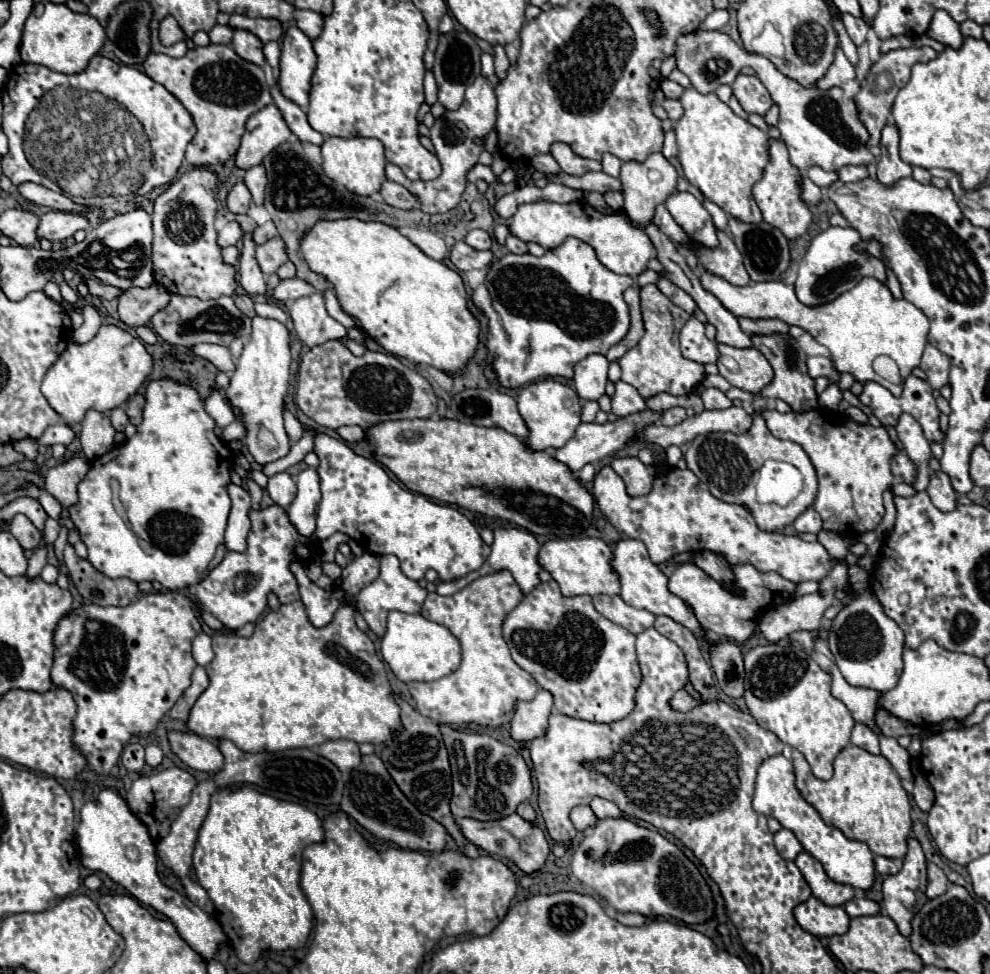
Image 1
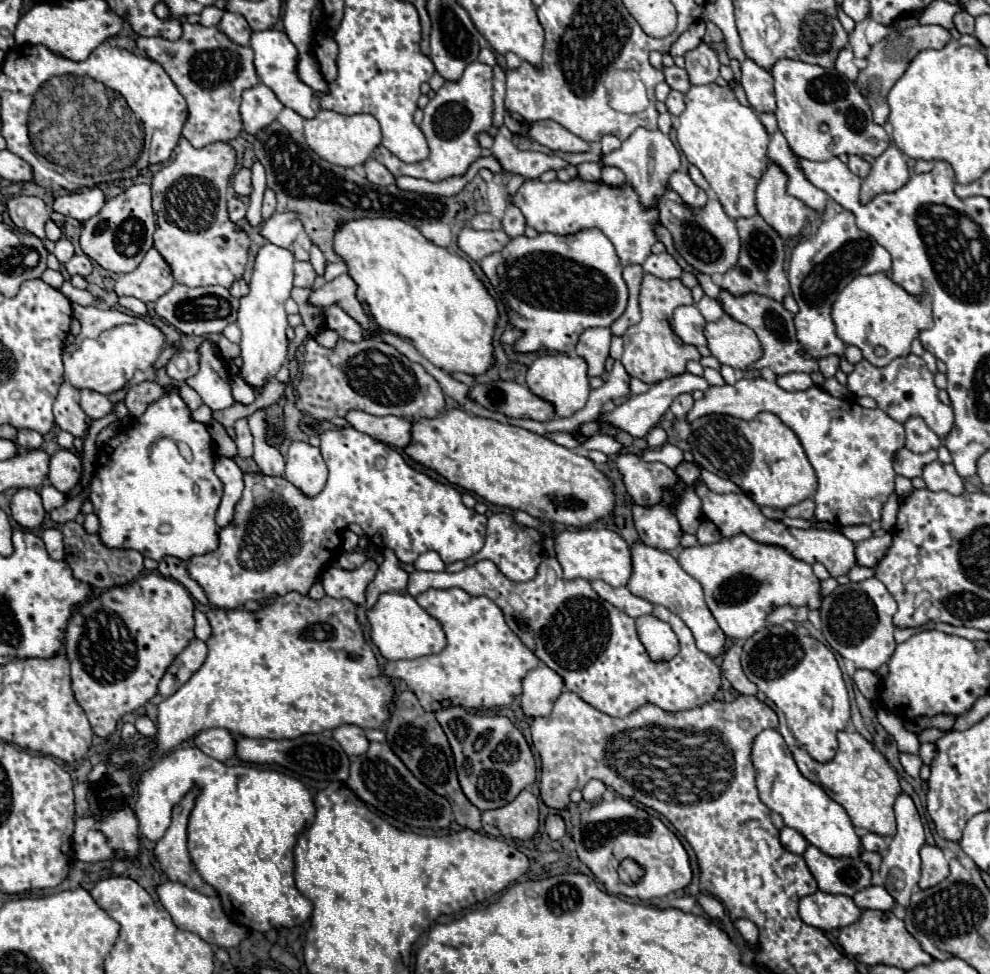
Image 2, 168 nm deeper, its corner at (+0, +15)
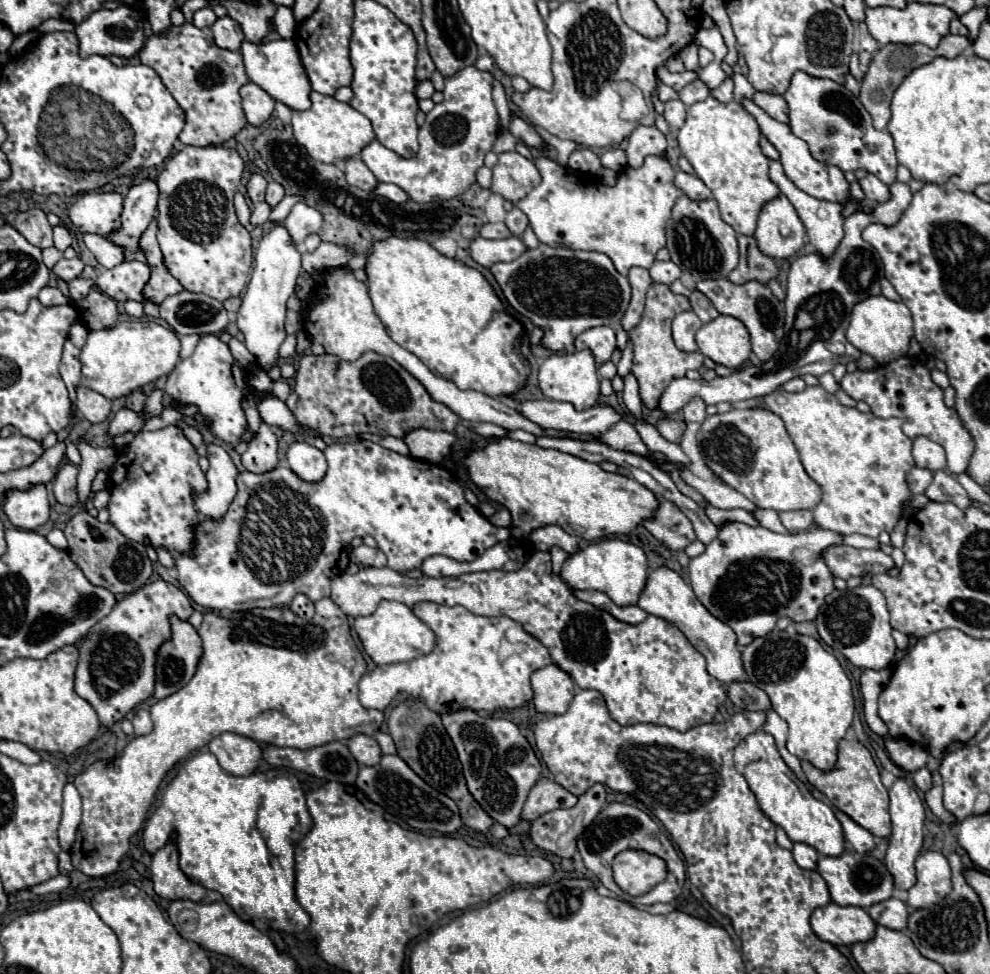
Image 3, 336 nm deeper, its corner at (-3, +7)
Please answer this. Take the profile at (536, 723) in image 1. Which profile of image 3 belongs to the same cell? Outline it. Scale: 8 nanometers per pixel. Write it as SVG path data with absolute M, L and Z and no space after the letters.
M553 663L531 675L531 687L535 693L533 705L545 715L563 715L577 691L577 685L571 681L571 677L567 677L567 673Z

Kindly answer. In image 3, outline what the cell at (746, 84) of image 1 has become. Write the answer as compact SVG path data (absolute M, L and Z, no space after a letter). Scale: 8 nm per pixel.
M757 91L757 93L753 95L753 103L759 105L759 107L761 107L767 115L771 115L775 121L787 123L787 103L783 101L781 95Z

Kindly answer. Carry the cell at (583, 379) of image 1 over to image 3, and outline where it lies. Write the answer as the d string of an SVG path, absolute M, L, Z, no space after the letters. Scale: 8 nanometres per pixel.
M611 327L589 329L575 339L575 347L577 351L589 349L595 357L595 363L603 365L611 359L611 353L615 351L615 331Z

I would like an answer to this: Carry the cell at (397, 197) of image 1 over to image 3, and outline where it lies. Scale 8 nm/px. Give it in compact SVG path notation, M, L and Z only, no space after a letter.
M353 157L353 159L345 161L345 165L347 165L345 175L347 175L347 181L351 185L355 185L355 187L359 187L363 191L373 191L379 185L377 177L371 173L371 169L363 163L361 157Z

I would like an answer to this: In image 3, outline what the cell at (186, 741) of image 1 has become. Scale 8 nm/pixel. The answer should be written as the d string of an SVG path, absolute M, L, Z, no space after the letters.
M223 733L207 747L217 757L219 765L231 775L249 775L261 761L259 745L237 733Z

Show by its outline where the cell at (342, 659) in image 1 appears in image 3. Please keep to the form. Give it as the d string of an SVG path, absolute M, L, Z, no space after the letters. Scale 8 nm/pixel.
M329 597L315 603L315 617L311 621L297 617L287 605L229 615L211 611L205 613L197 633L203 639L203 657L197 673L181 691L157 701L151 707L153 731L149 735L135 737L125 747L121 757L107 765L103 761L93 763L73 781L83 799L83 821L79 825L83 847L79 860L72 852L72 846L69 853L74 868L85 875L101 877L116 872L129 849L131 835L135 835L145 821L147 809L159 789L161 779L179 759L187 757L195 749L205 747L211 737L231 731L257 743L311 749L329 741L349 739L357 733L373 735L379 731L385 719L381 711L365 709L359 703L357 683L367 673L367 663L351 637L347 615Z

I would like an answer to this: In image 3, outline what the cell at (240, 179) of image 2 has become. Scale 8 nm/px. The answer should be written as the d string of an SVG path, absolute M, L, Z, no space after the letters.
M253 173L253 175L249 177L249 183L247 183L247 195L251 197L251 201L253 201L253 203L265 201L265 189L267 189L267 181L263 179L263 175Z

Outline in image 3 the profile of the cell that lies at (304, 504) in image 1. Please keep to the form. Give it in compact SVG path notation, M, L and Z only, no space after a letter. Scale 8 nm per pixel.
M307 441L293 443L287 451L287 461L291 471L307 483L319 483L327 473L327 461L323 451L315 449Z

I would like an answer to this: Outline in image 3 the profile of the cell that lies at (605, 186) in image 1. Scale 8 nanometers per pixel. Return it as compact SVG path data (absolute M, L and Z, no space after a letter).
M507 151L499 155L499 161L493 167L493 193L501 193L509 201L523 199L531 187L539 185L539 169L535 163L517 151Z

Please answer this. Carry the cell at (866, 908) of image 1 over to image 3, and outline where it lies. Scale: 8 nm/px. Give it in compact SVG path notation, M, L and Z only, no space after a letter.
M895 897L871 905L867 909L867 913L877 925L883 925L883 927L889 927L889 929L895 929L895 931L905 931L907 929L909 911L907 911L905 903L895 899Z

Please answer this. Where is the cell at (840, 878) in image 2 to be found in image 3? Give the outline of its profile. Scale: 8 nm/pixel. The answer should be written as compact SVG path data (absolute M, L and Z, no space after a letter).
M845 851L839 857L819 857L817 871L829 887L831 901L837 905L857 905L867 909L873 903L889 899L893 893L893 881L891 881L891 875L887 873L887 867L871 855L865 855L859 861L849 851Z

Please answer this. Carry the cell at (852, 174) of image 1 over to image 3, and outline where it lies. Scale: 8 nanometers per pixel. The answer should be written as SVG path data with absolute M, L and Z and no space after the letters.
M865 175L863 179L859 179L859 185L861 185L861 189L863 189L863 193L865 193L865 197L869 199L869 201L887 201L887 197L889 197L889 187L885 185L885 183L881 183L875 175Z

